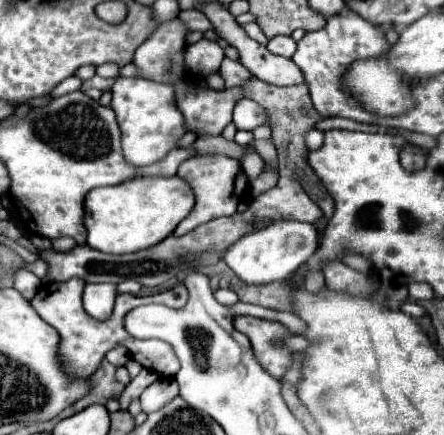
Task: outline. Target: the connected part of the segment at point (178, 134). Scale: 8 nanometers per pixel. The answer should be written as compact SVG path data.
M123 78L115 80L111 108L117 114L117 124L123 138L123 156L133 166L149 166L159 162L167 152L179 146L179 140L187 132L183 114L175 102L175 86L161 84L145 78Z

